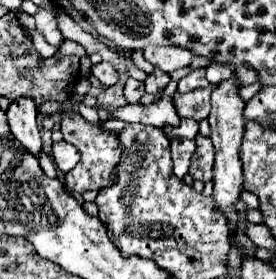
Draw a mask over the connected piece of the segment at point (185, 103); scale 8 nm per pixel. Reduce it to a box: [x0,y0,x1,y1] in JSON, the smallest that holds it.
[176,86,216,122]

